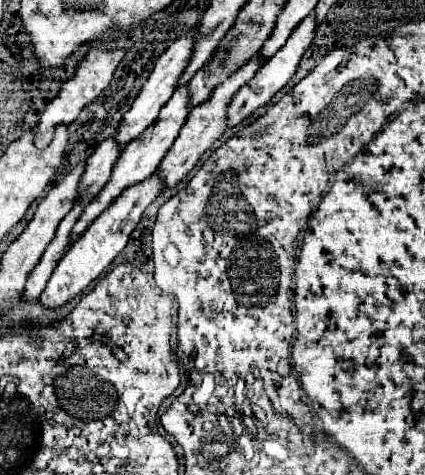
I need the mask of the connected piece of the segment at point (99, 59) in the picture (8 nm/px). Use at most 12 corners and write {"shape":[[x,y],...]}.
{"shape":[[91,48],[35,126],[43,150],[107,88],[125,50]]}

